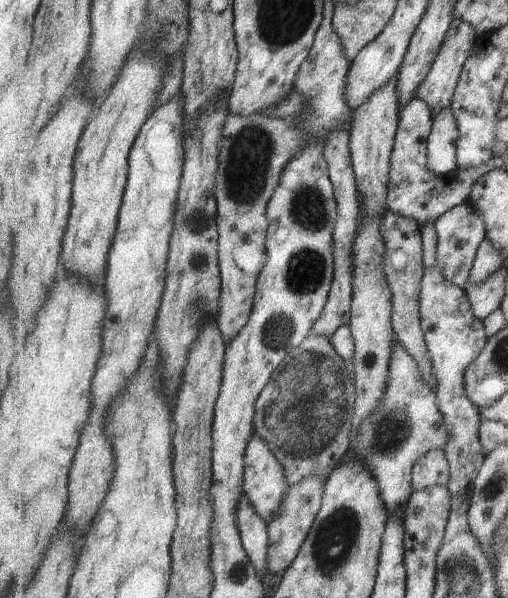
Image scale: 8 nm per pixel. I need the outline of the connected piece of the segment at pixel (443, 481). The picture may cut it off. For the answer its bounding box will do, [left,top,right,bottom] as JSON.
[411,450,451,491]

